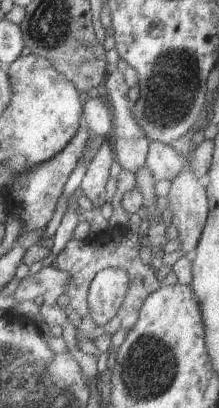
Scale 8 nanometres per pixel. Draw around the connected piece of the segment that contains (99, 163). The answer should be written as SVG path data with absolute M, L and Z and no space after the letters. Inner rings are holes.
M105 139L99 153L93 157L93 161L87 166L84 180L80 185L84 195L100 212L105 203L109 202L107 181L111 179L111 167L116 161L114 147L109 142L108 139Z

